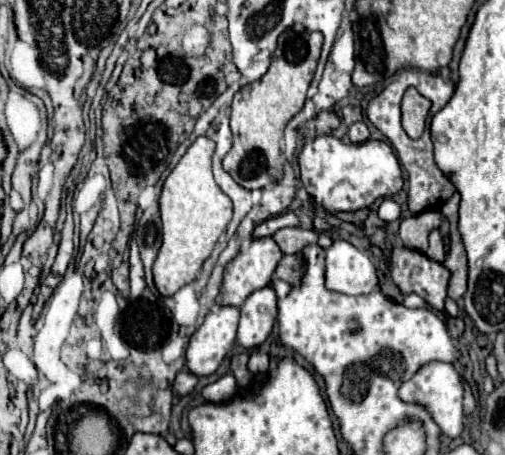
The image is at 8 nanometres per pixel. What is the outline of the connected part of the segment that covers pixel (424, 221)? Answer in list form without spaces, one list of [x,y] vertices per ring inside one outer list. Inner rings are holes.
[[[425,211],[425,213],[411,215],[411,217],[401,221],[399,237],[401,237],[405,247],[417,249],[417,251],[423,253],[429,247],[429,239],[427,239],[429,231],[439,227],[439,223],[441,223],[439,211]]]

